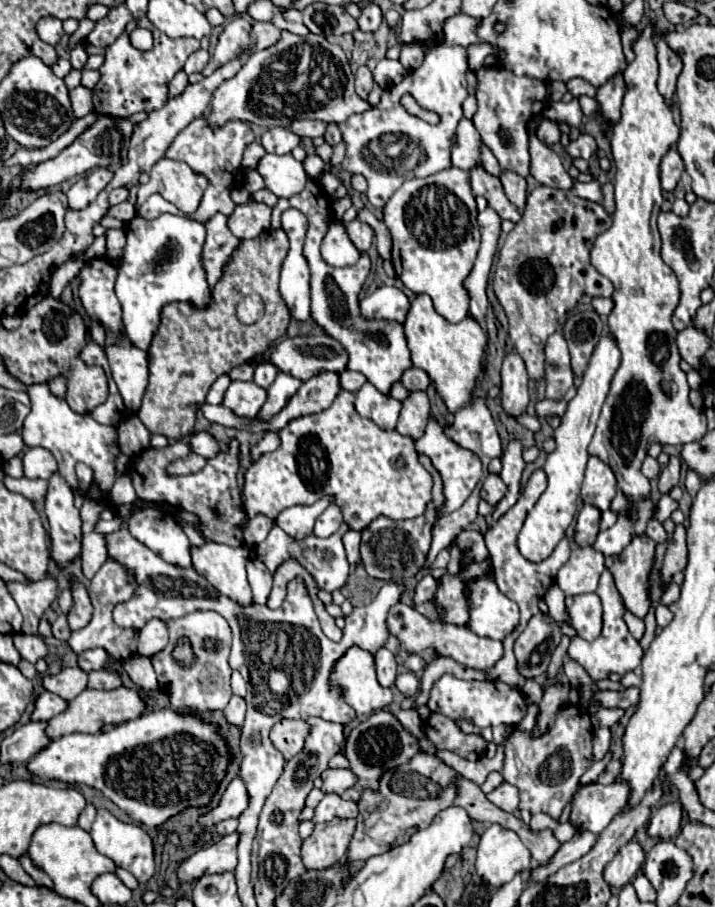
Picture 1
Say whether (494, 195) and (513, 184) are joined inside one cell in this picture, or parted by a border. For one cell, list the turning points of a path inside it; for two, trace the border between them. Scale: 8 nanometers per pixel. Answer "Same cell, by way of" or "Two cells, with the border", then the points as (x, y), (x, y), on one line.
Two cells, with the border (500, 178), (508, 201), (521, 212)

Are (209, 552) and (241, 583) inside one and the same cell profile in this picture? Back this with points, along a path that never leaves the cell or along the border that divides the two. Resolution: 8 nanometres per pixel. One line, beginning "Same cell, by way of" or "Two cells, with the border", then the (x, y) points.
Same cell, by way of (235, 570)

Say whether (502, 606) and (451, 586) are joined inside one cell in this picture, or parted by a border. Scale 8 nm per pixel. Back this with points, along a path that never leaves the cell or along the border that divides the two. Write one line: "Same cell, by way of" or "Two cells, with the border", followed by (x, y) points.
Two cells, with the border (466, 626), (469, 621), (467, 604), (468, 581), (472, 580), (474, 577), (484, 576), (489, 571), (490, 567)

